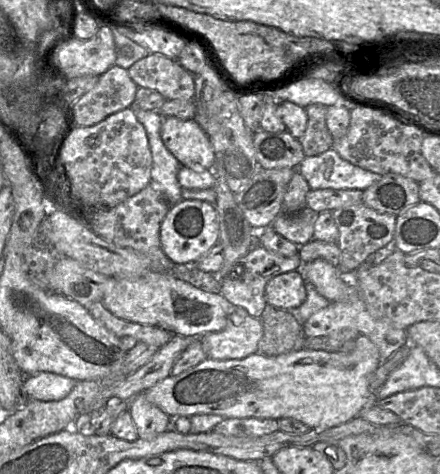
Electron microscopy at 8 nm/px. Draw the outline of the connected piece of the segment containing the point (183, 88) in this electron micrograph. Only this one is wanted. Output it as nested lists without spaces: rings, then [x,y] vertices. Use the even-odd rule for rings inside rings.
[[[150,53],[136,61],[128,70],[138,87],[158,91],[166,100],[192,100],[194,76],[177,60],[160,53]]]

